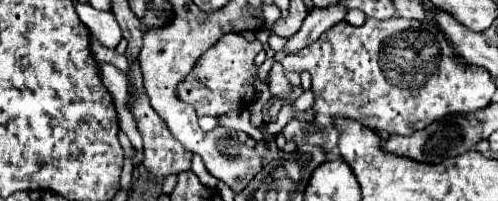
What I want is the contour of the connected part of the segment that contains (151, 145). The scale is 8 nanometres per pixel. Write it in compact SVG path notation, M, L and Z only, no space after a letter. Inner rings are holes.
M131 62L129 82L131 82L133 88L137 90L135 94L131 94L131 98L133 98L133 108L131 108L131 112L133 112L133 118L135 118L135 122L137 122L139 132L141 132L141 136L143 136L143 156L145 156L145 158L143 158L143 166L147 168L147 172L149 172L151 176L155 176L155 178L161 180L161 178L165 178L165 176L169 176L169 174L181 174L181 172L189 170L189 168L191 168L191 158L193 158L193 154L187 152L187 150L171 136L169 128L163 124L163 120L159 118L159 114L153 112L153 108L151 108L151 104L149 104L149 100L147 100L147 92L145 92L145 88L143 88L143 76L141 76L139 62Z

